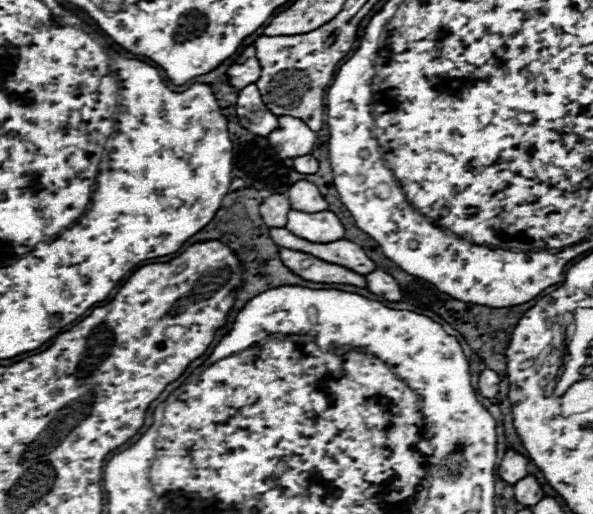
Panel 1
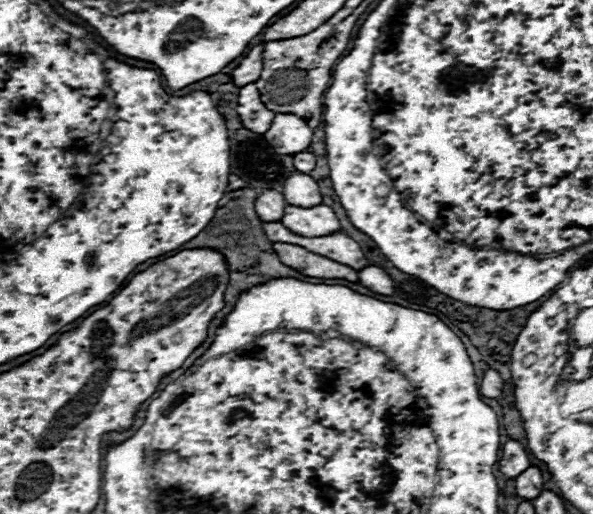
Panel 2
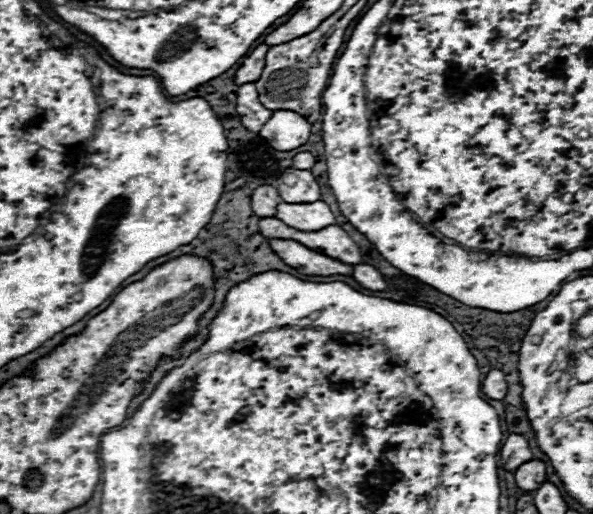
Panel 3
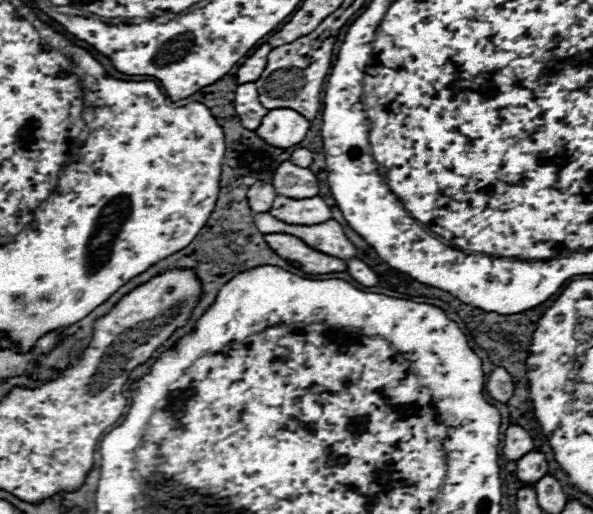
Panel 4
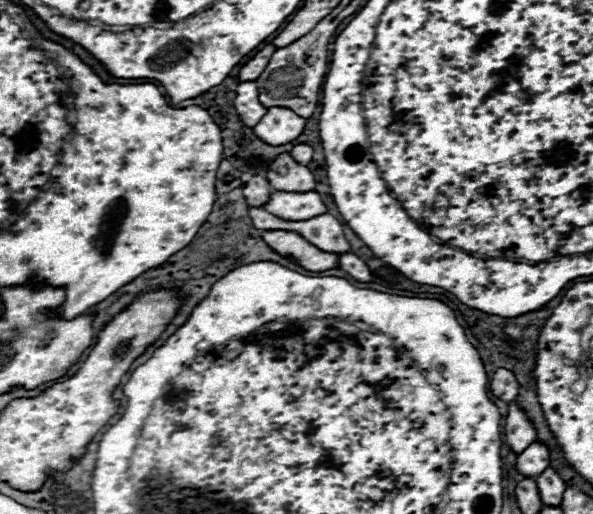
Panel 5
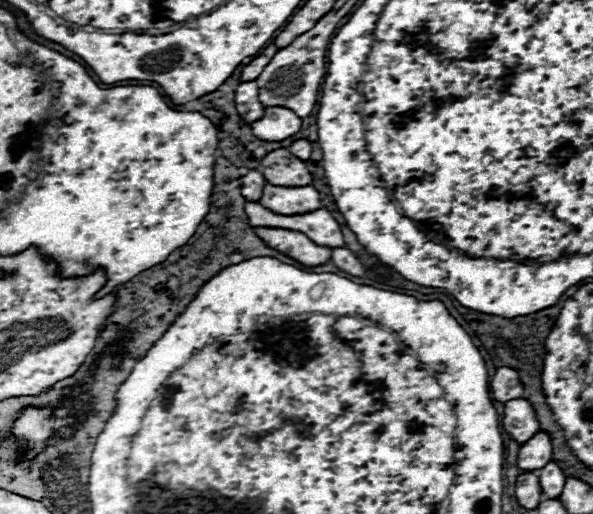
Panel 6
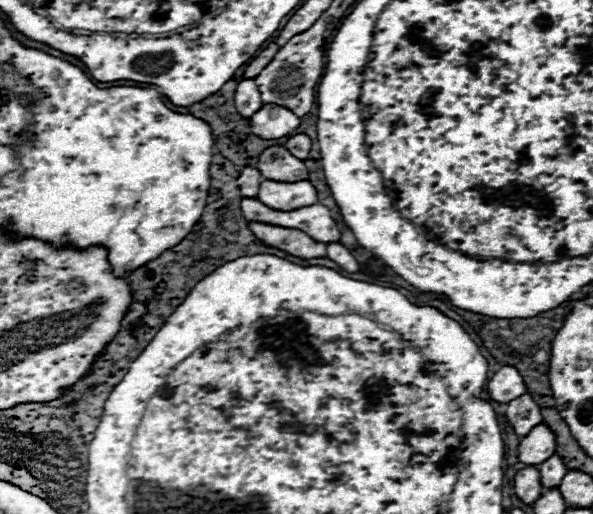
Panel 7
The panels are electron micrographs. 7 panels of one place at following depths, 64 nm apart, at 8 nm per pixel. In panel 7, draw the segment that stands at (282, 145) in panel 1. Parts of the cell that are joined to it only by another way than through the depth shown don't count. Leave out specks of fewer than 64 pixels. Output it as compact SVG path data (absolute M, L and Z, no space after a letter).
M262 104L262 108L250 118L252 132L266 140L286 136L294 132L298 124L300 124L300 118L288 108L278 104Z

